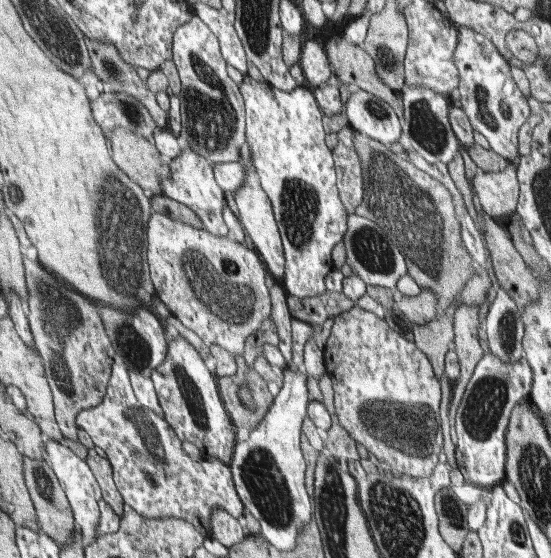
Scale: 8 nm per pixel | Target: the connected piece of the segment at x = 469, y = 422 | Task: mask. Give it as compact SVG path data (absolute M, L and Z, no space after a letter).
M490 352L479 361L454 418L456 466L466 482L478 487L489 487L505 480L505 433L511 410L528 398L532 389L533 375L525 355L514 363L502 363L495 357Z

